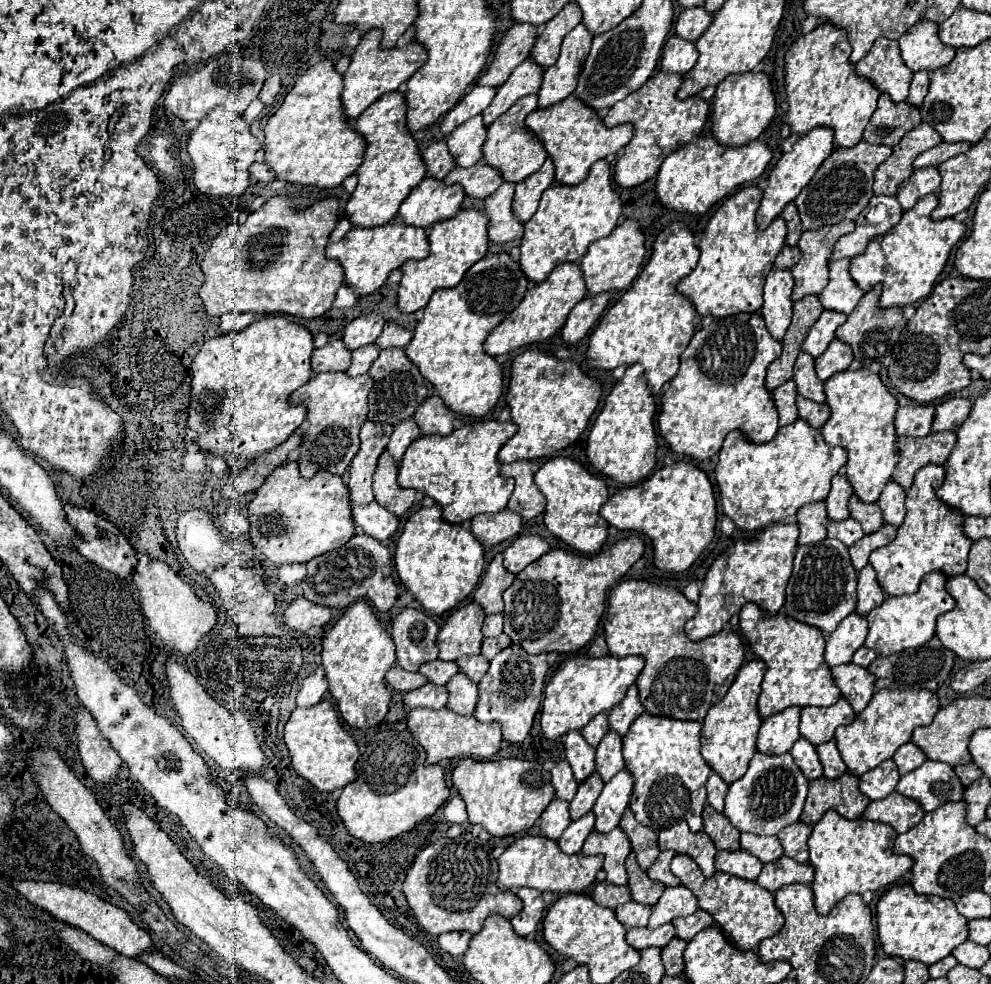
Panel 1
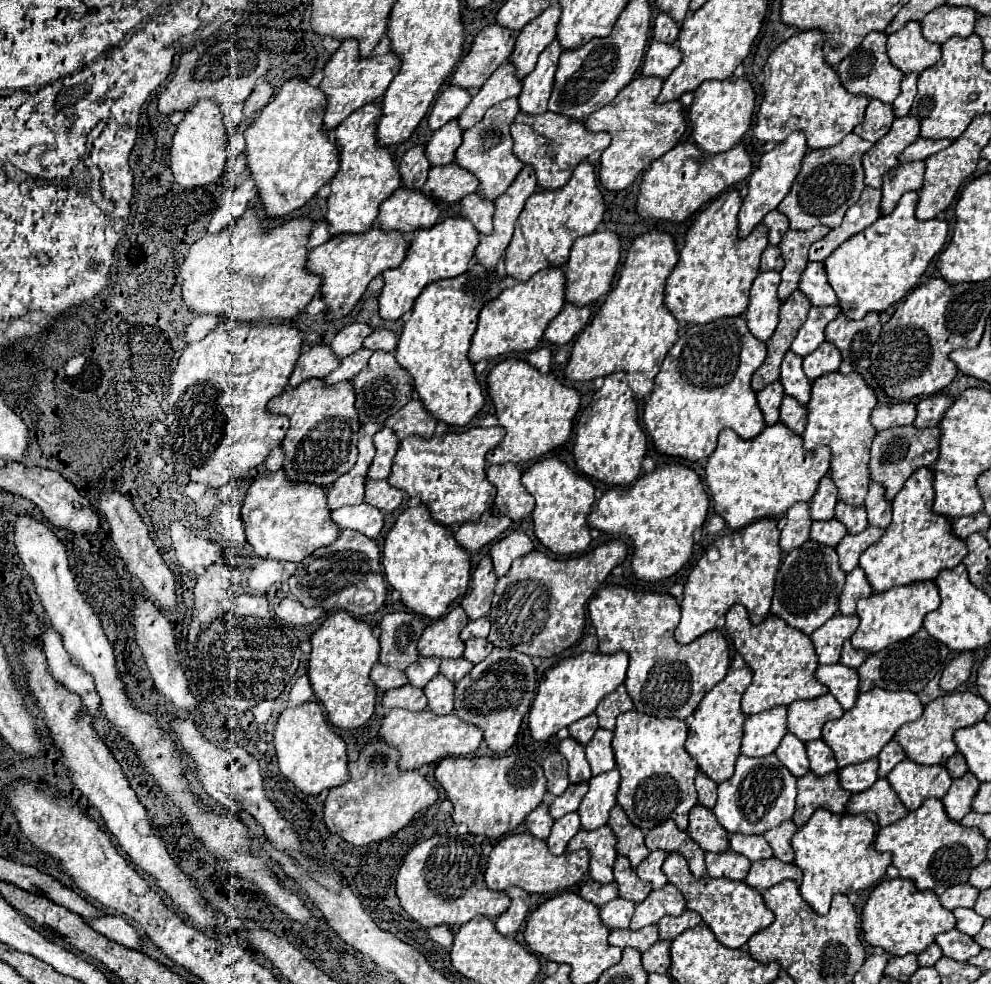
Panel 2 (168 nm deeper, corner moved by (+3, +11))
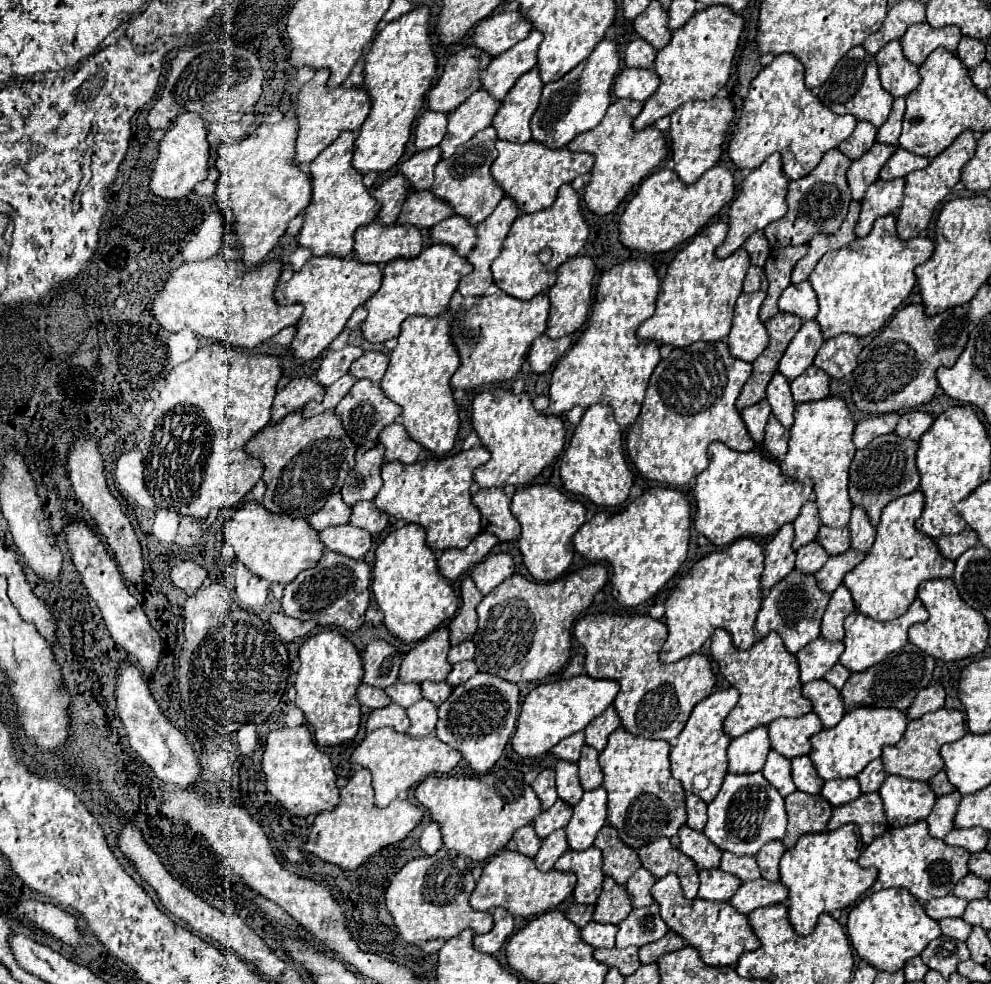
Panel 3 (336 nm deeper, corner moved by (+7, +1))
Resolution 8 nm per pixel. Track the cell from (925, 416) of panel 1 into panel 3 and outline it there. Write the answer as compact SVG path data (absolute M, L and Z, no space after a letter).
M893 412L893 414L883 414L883 416L873 416L873 418L861 420L861 422L857 424L855 436L853 436L855 446L857 446L857 448L863 448L863 446L869 444L873 438L893 432L893 430L897 428L899 418L901 418L901 414L899 414L899 412Z

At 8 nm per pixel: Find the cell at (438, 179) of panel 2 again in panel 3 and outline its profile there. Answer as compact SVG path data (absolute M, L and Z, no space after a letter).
M415 190L407 196L397 222L413 224L417 228L431 228L451 214L451 206L447 206L447 202L441 202L431 190Z

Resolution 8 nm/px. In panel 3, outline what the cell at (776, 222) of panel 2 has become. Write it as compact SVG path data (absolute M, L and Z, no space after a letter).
M763 232L753 234L743 246L745 246L745 250L749 252L751 262L753 262L755 266L763 266L763 264L765 264L767 256L769 256L769 242L767 242L767 238L765 238Z

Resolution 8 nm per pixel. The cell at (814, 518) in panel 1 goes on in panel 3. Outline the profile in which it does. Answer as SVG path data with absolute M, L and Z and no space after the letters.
M787 522L777 530L773 540L765 546L765 572L761 576L761 588L769 590L775 582L785 578L795 568L793 550L793 524Z

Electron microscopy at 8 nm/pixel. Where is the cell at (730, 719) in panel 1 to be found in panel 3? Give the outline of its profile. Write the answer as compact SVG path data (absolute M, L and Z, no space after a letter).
M719 688L709 698L701 700L687 720L683 732L677 736L675 746L671 748L671 772L677 780L683 782L685 792L693 792L701 796L705 802L711 802L719 788L723 786L723 778L727 774L727 748L731 742L731 736L723 732L723 722L727 714L737 704L739 694L737 688Z

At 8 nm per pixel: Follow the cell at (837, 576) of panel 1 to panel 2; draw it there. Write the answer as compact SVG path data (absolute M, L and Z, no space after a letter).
M807 540L801 548L795 548L781 560L769 612L783 618L789 626L811 634L837 614L837 596L841 596L843 584L845 574L839 568L835 548L821 548L821 544Z

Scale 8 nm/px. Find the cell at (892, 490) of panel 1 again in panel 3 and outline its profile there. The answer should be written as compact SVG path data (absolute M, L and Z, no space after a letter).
M859 506L853 508L851 522L849 522L849 530L851 530L851 548L865 550L867 552L873 546L877 528L869 522L869 516Z

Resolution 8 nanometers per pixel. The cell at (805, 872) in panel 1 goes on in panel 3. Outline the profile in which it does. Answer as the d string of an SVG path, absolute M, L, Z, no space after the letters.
M757 878L753 882L743 882L731 898L731 904L741 914L749 914L755 908L783 902L787 894L789 890L781 882L765 882L765 878Z

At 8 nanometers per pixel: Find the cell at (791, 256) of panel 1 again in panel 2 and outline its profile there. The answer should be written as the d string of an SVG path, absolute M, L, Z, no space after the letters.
M767 246L763 250L763 256L761 256L761 266L759 266L761 272L765 270L783 270L783 258L781 258L781 252L777 246Z

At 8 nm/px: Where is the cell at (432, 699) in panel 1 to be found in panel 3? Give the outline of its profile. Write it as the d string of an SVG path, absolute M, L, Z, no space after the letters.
M389 704L381 710L373 710L373 714L367 718L367 730L373 732L383 726L393 726L397 732L407 732L409 718L405 714L405 708L397 704Z

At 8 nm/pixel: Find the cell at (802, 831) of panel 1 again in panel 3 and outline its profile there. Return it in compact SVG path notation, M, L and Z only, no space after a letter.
M779 840L779 842L767 842L759 852L757 852L757 864L759 864L759 870L761 870L761 876L771 880L771 882L777 882L781 876L779 876L779 860L785 852L785 844Z

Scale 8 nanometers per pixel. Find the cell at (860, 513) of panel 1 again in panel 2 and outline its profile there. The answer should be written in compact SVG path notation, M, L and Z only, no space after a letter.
M841 500L835 506L835 520L845 524L847 534L859 534L861 530L865 530L869 526L865 520L865 508L863 506L849 508L849 504L845 504Z

